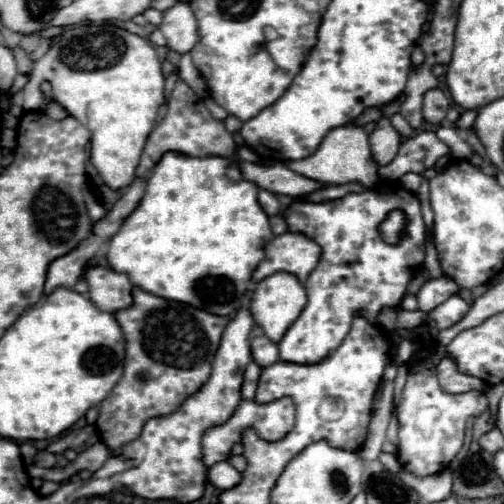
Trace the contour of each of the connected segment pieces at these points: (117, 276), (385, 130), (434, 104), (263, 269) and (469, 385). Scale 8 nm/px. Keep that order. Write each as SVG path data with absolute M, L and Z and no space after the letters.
M91 267L85 273L85 281L89 285L89 299L107 313L117 313L133 305L131 281L125 273L117 273L113 269Z
M379 125L371 135L369 135L369 145L371 145L371 153L373 159L379 165L387 165L389 161L393 161L393 157L399 151L401 145L401 135L393 129L393 125Z
M439 87L429 89L425 93L425 97L423 97L423 117L425 117L425 121L439 125L445 119L447 109L449 109L449 99Z
M283 233L271 239L271 243L265 247L265 259L253 273L253 283L259 283L261 279L277 273L287 271L297 275L301 283L307 281L309 273L317 267L317 261L321 257L321 247L305 237L303 233Z
M443 357L443 361L437 365L437 379L441 389L445 389L447 393L465 393L465 391L485 391L485 383L477 377L465 375L457 371L457 365L453 363L453 359Z

